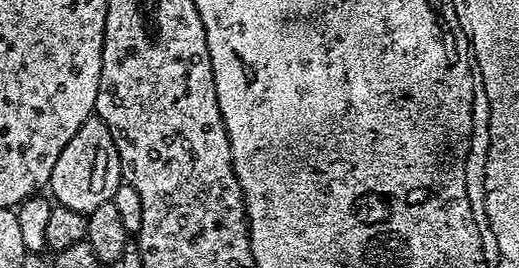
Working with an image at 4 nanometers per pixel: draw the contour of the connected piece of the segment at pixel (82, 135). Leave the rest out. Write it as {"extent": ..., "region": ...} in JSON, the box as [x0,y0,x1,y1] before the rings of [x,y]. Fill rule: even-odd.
{"extent":[47,117,122,216],"region":[[[91,117],[83,121],[83,125],[79,125],[75,132],[75,137],[71,137],[67,145],[63,145],[63,153],[59,153],[55,169],[51,169],[47,191],[55,200],[56,206],[75,209],[79,214],[88,216],[99,205],[112,200],[122,182],[121,162],[115,149],[115,141],[111,137],[111,129],[103,120]]]}

